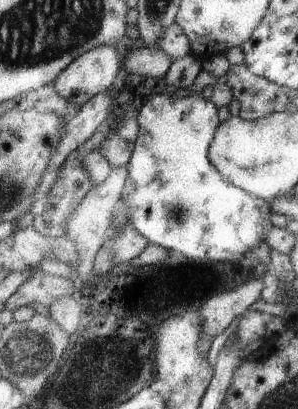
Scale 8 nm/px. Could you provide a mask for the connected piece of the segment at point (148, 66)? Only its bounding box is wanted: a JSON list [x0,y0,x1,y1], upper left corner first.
[124,46,173,78]

